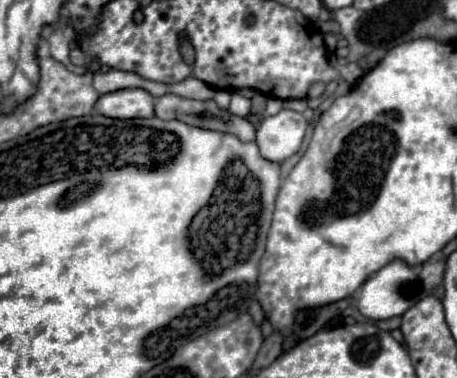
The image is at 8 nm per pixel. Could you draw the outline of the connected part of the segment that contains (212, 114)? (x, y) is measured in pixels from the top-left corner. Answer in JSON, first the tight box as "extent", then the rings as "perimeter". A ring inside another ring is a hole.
{"extent":[156,95,256,143],"perimeter":[[[164,95],[156,101],[156,117],[164,121],[178,119],[192,127],[224,131],[224,133],[236,135],[244,143],[256,139],[256,129],[248,119],[220,109],[212,99],[202,103],[202,101],[184,99],[178,95]]]}

